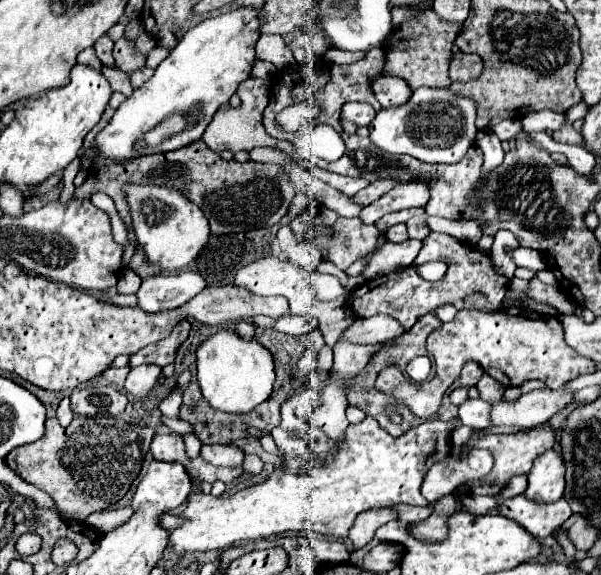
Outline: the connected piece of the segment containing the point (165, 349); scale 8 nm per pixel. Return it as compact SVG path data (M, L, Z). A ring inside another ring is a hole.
M181 320L175 326L175 330L165 340L161 340L157 344L151 344L151 348L143 348L137 354L129 356L129 366L133 368L133 366L139 366L143 362L151 362L151 364L157 364L157 366L165 366L165 364L175 362L175 356L177 356L179 346L189 336L189 328L191 328L191 324L187 320Z

